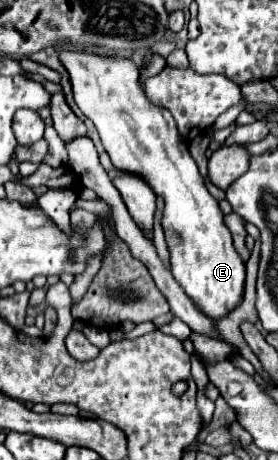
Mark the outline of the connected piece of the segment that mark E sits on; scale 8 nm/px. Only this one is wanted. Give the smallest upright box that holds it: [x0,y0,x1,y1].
[60,52,244,320]

